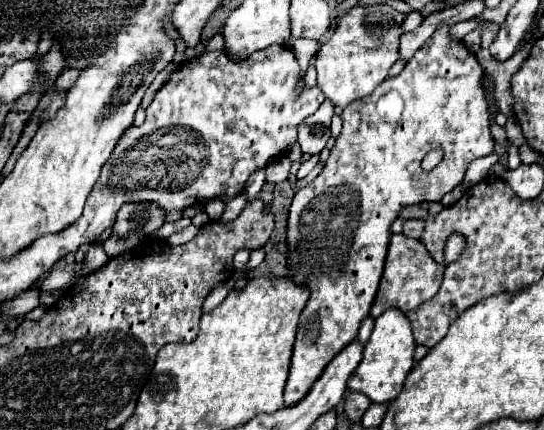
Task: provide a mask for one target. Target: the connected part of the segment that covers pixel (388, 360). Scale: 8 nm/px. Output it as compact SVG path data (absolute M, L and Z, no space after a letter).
M397 307L387 309L383 315L375 319L375 329L363 349L363 359L359 367L353 371L353 375L347 381L347 387L353 391L365 393L375 403L387 403L393 401L401 389L403 383L413 369L413 353L415 353L415 337L411 329L411 321L405 317L405 313Z

